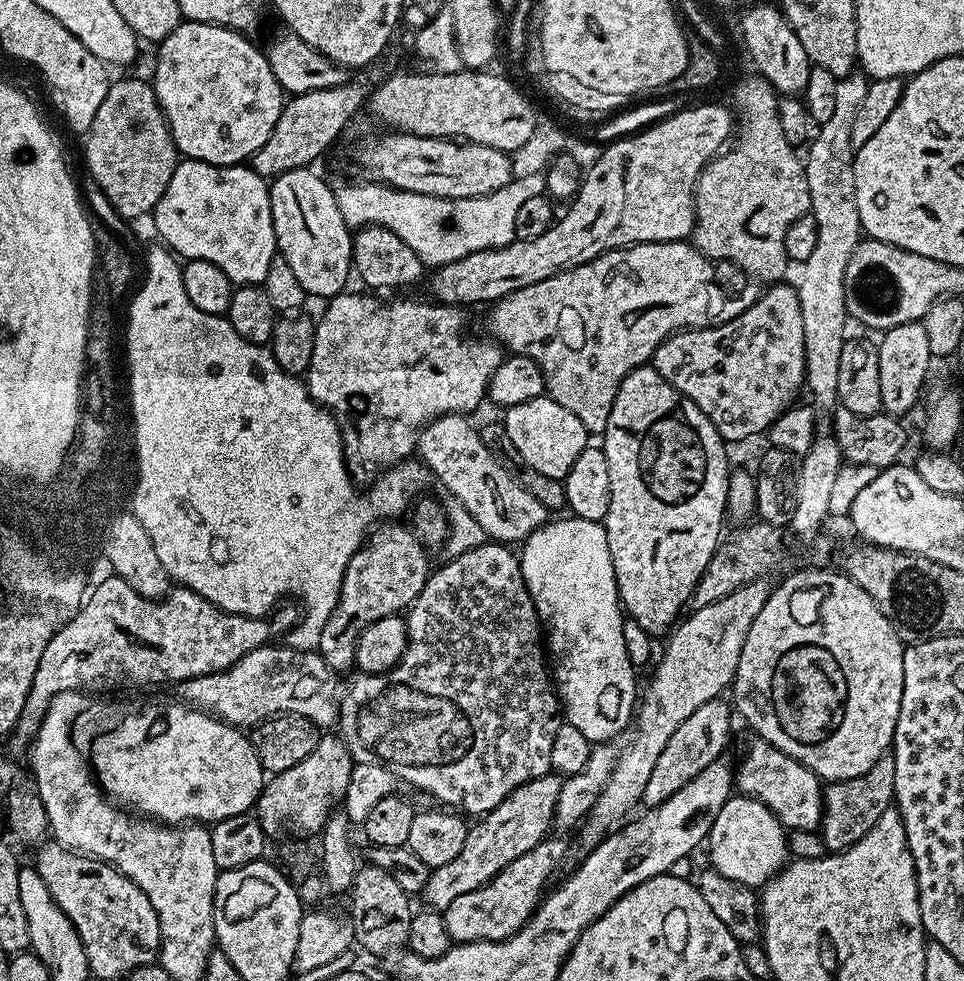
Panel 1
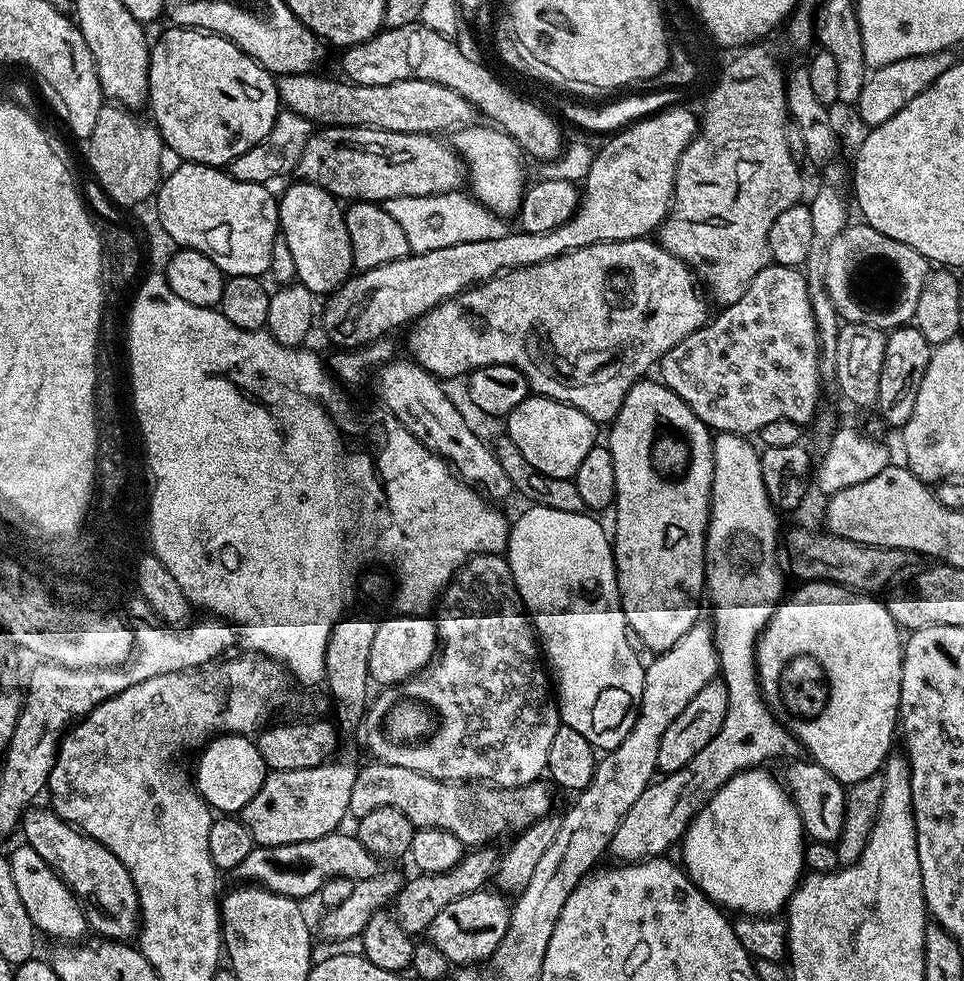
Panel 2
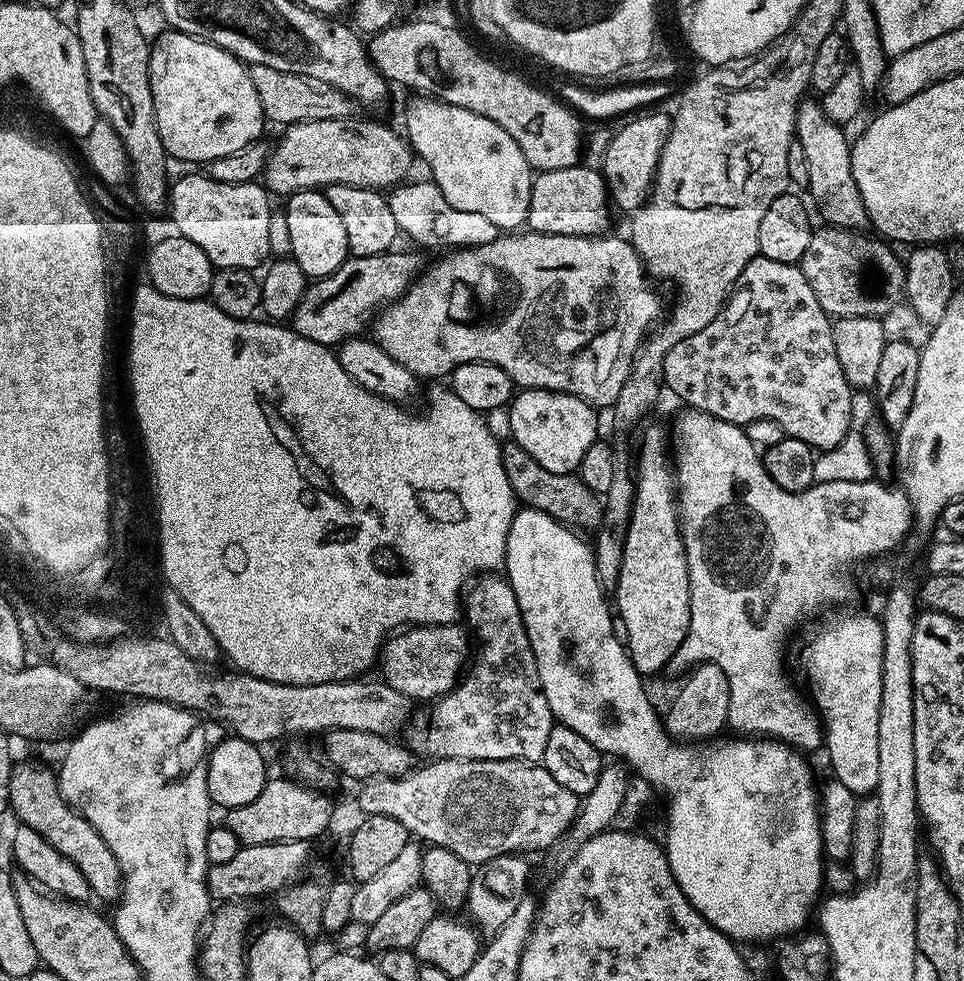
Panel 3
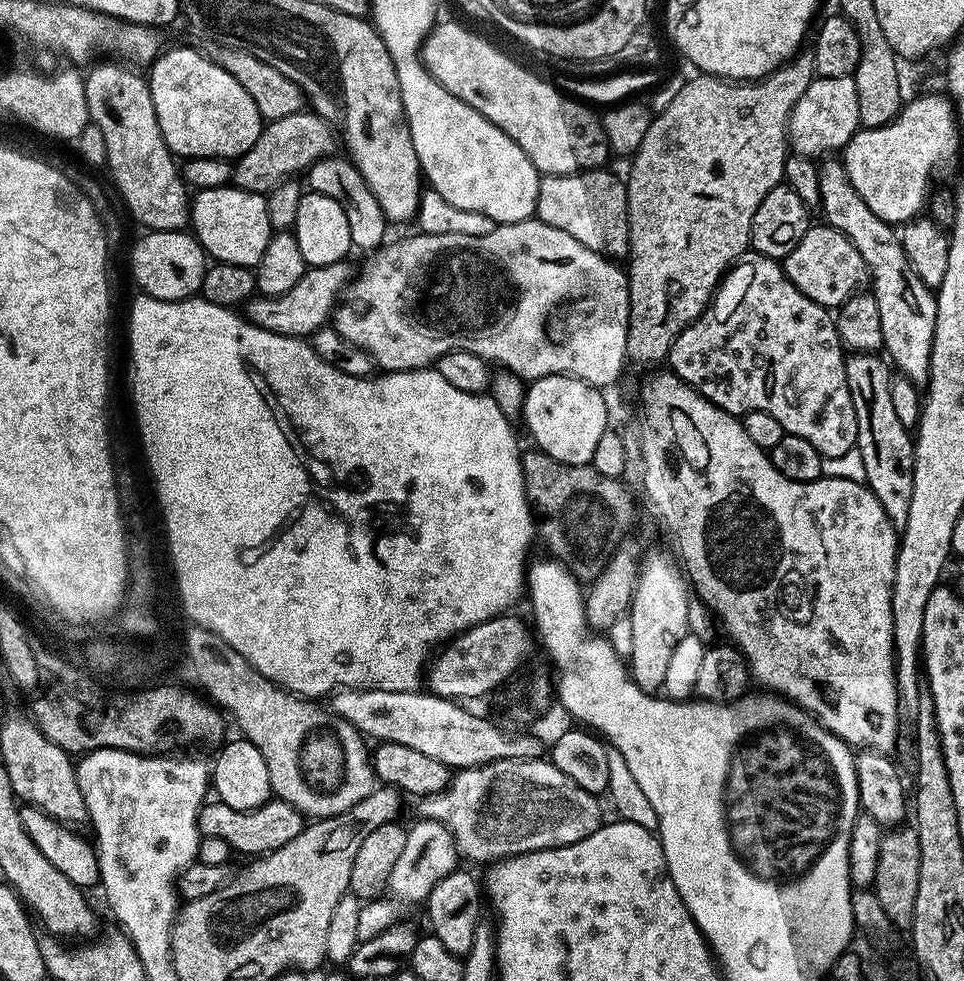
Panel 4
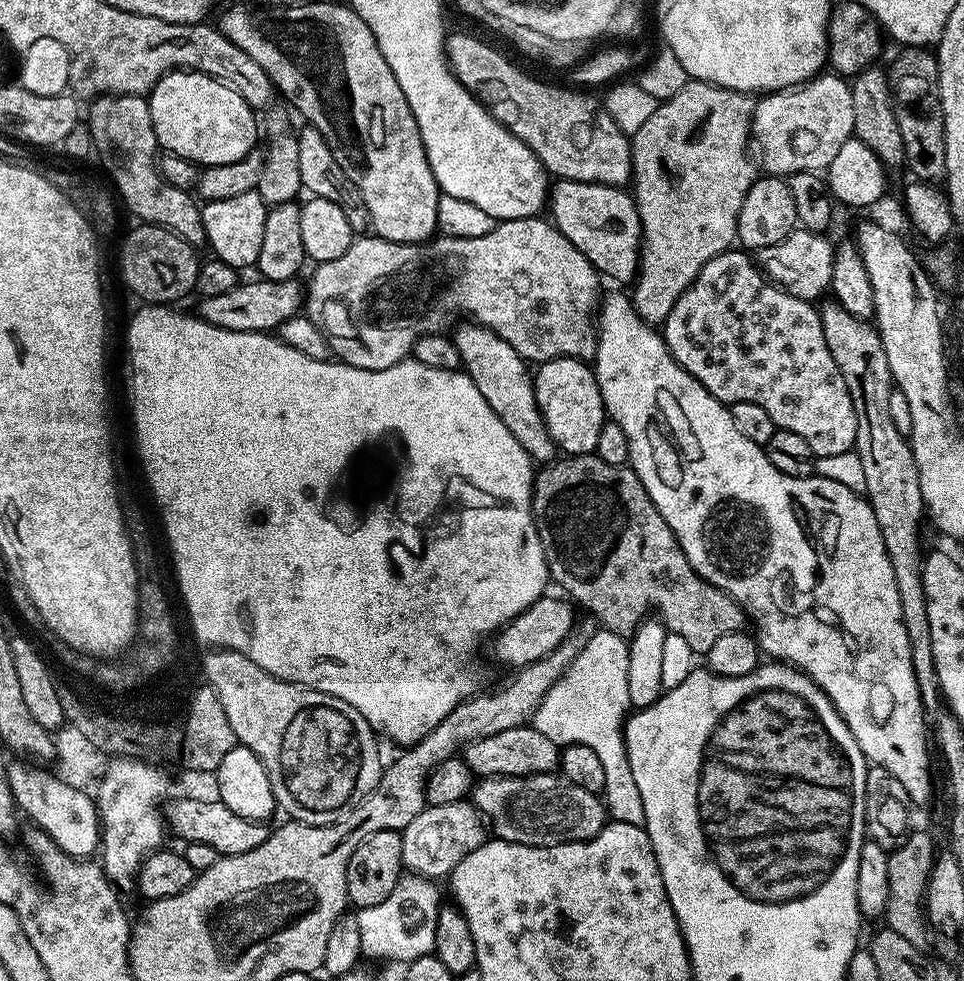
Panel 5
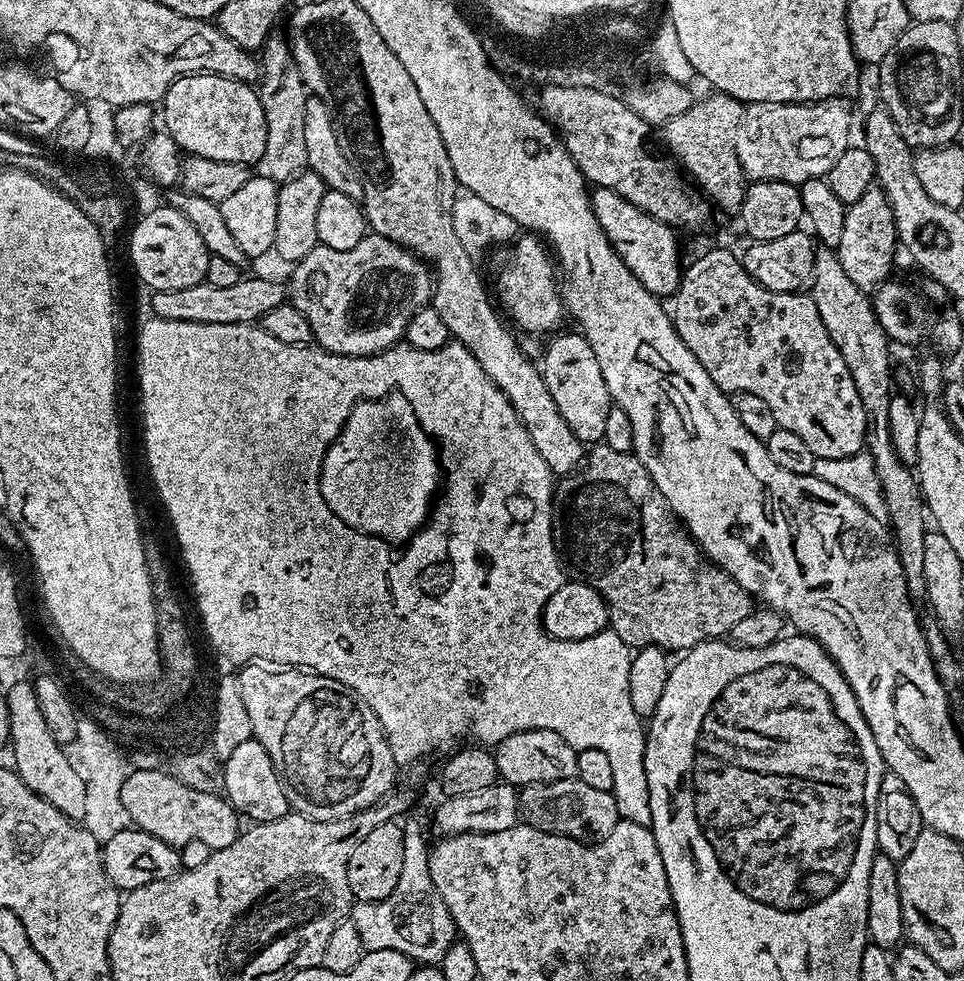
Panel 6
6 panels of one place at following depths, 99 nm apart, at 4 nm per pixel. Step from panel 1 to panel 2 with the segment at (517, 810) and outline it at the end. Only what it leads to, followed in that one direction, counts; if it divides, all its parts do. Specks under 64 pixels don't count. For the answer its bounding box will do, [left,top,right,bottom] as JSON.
[394,846,498,937]

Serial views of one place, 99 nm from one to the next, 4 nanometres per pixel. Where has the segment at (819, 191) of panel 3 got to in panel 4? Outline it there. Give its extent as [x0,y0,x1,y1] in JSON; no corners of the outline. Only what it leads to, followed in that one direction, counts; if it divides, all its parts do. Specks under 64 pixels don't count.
[818,158,936,386]

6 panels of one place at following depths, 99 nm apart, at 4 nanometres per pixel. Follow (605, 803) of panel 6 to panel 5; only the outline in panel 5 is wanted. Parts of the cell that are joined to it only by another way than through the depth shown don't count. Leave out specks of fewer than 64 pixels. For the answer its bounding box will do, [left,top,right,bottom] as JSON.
[470,772,606,846]

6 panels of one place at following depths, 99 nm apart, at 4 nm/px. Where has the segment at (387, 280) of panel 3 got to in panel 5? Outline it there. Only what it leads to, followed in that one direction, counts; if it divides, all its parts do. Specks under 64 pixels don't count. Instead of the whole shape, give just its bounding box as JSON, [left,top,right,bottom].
[199,278,306,332]

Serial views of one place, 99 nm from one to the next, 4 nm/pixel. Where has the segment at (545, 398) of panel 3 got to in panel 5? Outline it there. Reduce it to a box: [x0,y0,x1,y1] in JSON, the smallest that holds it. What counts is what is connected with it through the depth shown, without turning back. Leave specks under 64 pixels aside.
[534,356,606,456]

